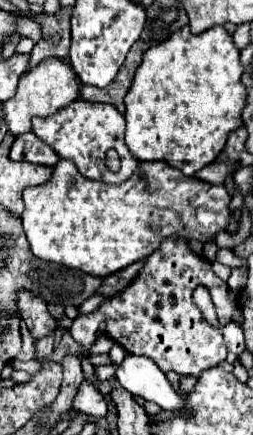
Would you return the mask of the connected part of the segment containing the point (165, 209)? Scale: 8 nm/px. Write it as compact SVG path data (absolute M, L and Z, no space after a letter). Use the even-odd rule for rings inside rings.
M60 159L54 165L54 173L50 181L46 181L40 187L28 187L22 197L26 205L22 213L22 223L24 223L26 237L30 241L32 253L44 261L54 261L54 263L80 269L84 273L98 275L98 277L108 277L132 265L134 261L146 259L160 247L162 235L164 239L182 237L186 241L192 241L192 239L198 239L204 243L212 241L218 231L228 227L230 201L232 201L224 185L212 185L196 177L184 177L178 169L166 165L164 161L152 161L152 163L142 161L138 169L126 181L118 185L108 185L108 183L82 177L76 171L74 163L66 159ZM200 209L214 211L216 221L212 225L202 225L198 219Z

